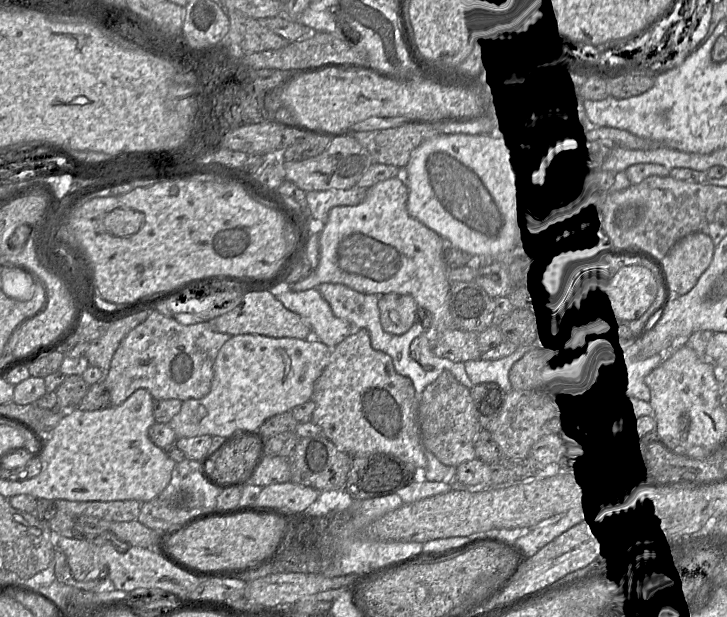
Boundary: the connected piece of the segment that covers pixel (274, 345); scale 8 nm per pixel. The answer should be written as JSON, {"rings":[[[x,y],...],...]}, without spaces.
{"rings":[[[259,334],[233,335],[218,351],[213,365],[213,380],[209,393],[200,399],[182,401],[180,411],[168,423],[176,439],[200,435],[227,437],[238,430],[258,431],[262,423],[310,400],[314,383],[322,374],[332,355],[332,348],[310,337],[274,338]]]}

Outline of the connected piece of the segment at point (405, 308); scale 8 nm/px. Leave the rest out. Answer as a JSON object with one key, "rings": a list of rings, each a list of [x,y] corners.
{"rings":[[[408,294],[379,295],[378,307],[383,330],[393,335],[405,334],[416,322],[418,305]]]}

